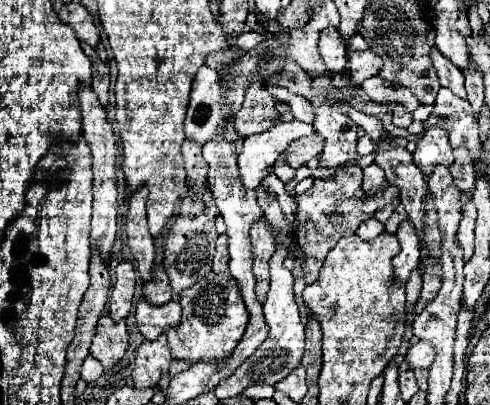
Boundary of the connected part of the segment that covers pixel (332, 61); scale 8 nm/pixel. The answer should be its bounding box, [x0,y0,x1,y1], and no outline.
[318,27,346,73]

